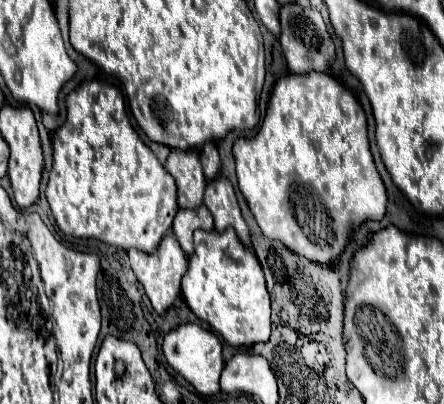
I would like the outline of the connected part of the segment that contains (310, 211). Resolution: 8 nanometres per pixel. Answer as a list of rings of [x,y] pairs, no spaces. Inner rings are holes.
[[[306,72],[306,74],[288,74],[276,80],[270,102],[268,102],[268,112],[264,118],[264,124],[260,128],[260,132],[254,138],[238,138],[234,144],[234,158],[236,158],[236,174],[238,174],[238,188],[244,194],[262,234],[270,240],[280,240],[288,250],[318,262],[318,264],[334,264],[338,260],[338,256],[342,254],[348,234],[354,226],[362,224],[364,220],[380,220],[386,214],[386,188],[384,182],[374,166],[372,154],[370,154],[370,144],[368,144],[368,124],[366,124],[366,114],[360,106],[360,102],[356,100],[356,96],[342,86],[336,78],[332,78],[330,74],[324,72]]]

